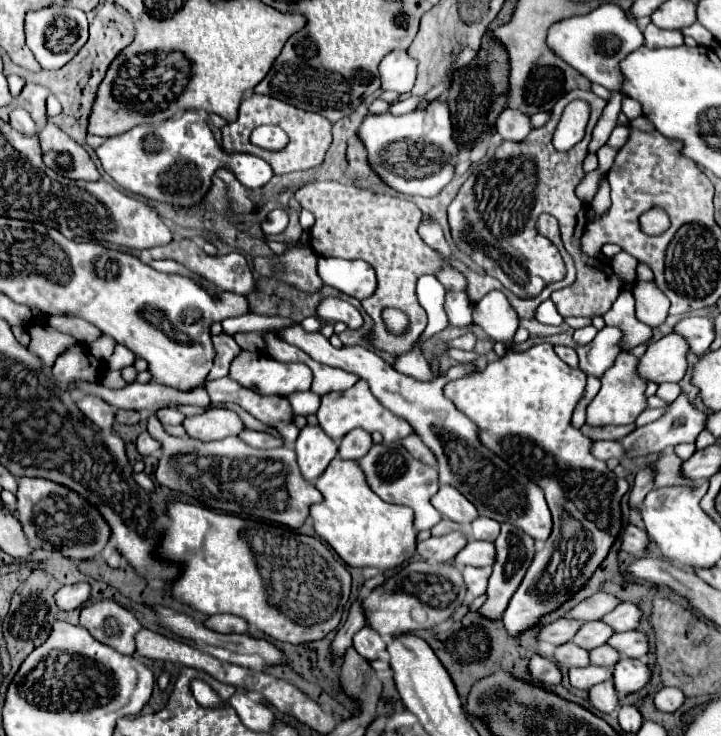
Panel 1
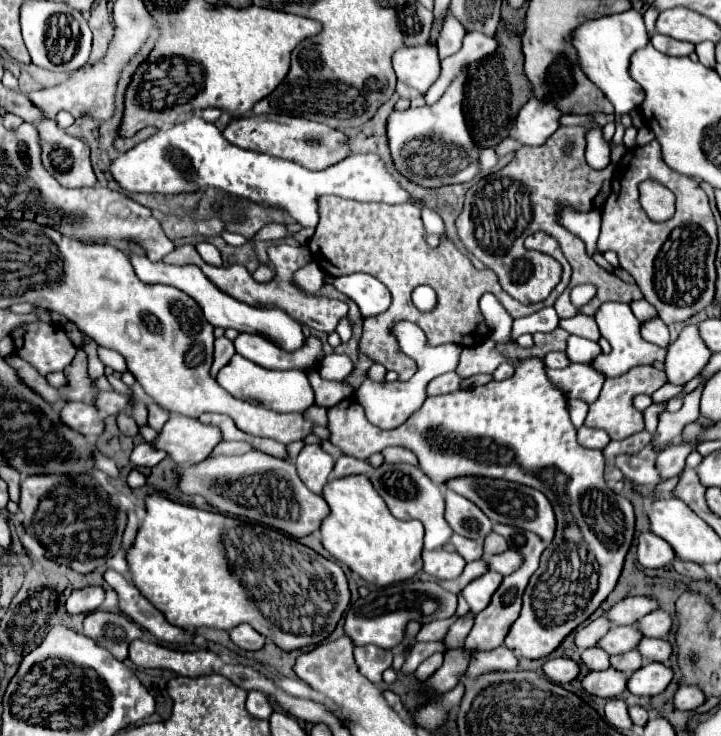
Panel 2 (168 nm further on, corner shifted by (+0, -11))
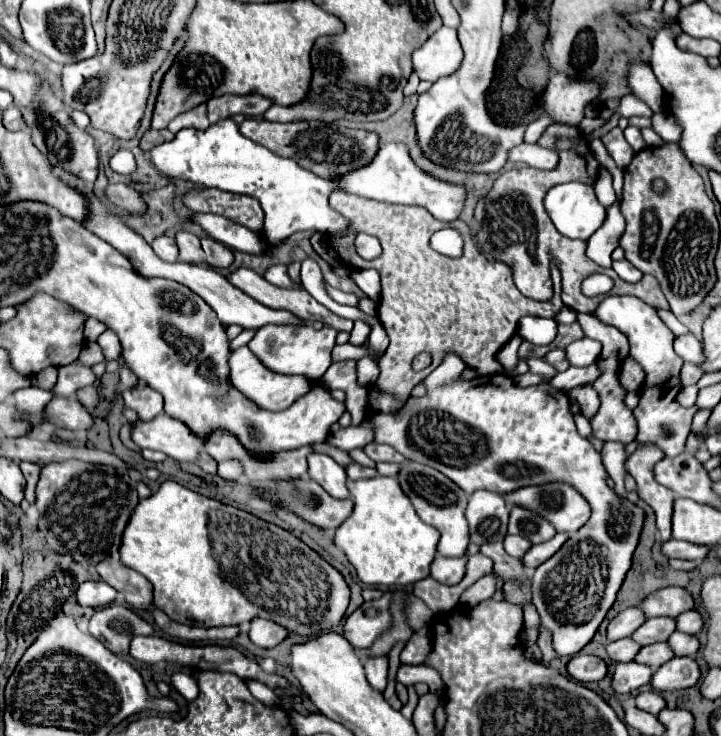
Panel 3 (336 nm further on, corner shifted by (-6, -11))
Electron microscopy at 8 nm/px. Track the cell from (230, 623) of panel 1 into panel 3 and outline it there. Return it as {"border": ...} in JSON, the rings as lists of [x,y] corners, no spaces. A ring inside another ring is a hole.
{"border":[[[253,618],[249,628],[249,640],[259,648],[275,648],[289,632],[279,624],[263,618]]]}

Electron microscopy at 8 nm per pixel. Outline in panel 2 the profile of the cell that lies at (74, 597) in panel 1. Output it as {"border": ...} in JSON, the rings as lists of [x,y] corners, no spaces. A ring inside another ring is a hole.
{"border":[[[85,586],[81,590],[73,590],[73,594],[67,598],[67,612],[79,614],[79,612],[93,612],[97,610],[105,600],[105,590],[101,586]]]}

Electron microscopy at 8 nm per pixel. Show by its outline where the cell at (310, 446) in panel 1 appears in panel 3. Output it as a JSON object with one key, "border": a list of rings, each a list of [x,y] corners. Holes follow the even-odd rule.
{"border":[[[309,454],[307,456],[309,462],[309,476],[321,484],[333,498],[349,498],[349,492],[345,488],[345,468],[339,466],[331,456],[327,454]]]}

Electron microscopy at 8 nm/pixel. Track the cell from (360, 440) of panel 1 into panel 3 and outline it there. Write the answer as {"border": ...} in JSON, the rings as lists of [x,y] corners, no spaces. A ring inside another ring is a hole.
{"border":[[[351,462],[349,466],[345,466],[345,472],[347,472],[349,480],[361,480],[361,478],[373,478],[373,476],[377,476],[375,468],[365,468],[365,466],[357,464],[357,462]]]}

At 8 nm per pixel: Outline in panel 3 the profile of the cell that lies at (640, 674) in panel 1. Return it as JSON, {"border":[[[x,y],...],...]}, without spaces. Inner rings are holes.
{"border":[[[671,658],[651,676],[651,686],[657,692],[681,690],[693,686],[699,680],[699,674],[699,666],[693,658]]]}

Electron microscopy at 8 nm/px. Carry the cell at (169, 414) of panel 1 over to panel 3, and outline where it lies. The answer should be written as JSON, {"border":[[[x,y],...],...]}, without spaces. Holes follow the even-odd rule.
{"border":[[[145,384],[133,390],[125,390],[123,400],[125,400],[125,406],[135,410],[139,418],[145,422],[151,422],[155,416],[163,412],[163,396]]]}

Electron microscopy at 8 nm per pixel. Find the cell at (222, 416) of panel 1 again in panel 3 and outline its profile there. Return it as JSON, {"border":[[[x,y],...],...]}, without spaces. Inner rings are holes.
{"border":[[[159,414],[151,422],[133,424],[133,440],[139,448],[149,448],[167,454],[177,462],[197,462],[203,440],[195,436],[187,424],[167,414]]]}

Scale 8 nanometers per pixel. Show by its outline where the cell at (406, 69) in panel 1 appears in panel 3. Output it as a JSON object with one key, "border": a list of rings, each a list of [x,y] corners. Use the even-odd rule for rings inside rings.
{"border":[[[441,26],[427,42],[411,54],[413,72],[431,84],[441,76],[453,74],[463,60],[463,50],[457,40],[457,30]]]}

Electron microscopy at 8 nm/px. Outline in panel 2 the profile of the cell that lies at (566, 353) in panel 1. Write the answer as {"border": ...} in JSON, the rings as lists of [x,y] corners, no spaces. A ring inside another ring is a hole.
{"border":[[[549,352],[545,358],[543,358],[545,366],[549,368],[567,368],[569,366],[569,358],[565,356],[565,352]]]}

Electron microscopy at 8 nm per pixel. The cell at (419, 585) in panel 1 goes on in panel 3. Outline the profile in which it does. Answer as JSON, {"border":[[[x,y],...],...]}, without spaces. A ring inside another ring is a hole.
{"border":[[[385,592],[381,598],[363,602],[345,622],[343,636],[351,642],[353,648],[363,650],[371,648],[373,642],[391,630],[393,616],[391,616],[391,592]]]}

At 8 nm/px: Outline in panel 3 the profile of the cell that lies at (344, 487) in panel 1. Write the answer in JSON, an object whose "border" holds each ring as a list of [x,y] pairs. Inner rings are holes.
{"border":[[[395,478],[347,480],[347,490],[353,500],[353,512],[337,528],[335,544],[347,554],[361,582],[373,586],[407,586],[427,578],[437,552],[439,532],[419,520],[411,502],[403,496],[399,484],[395,484]]]}

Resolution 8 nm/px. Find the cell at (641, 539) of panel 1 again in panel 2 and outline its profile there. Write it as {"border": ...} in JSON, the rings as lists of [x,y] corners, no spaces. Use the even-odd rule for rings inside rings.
{"border":[[[643,532],[639,536],[639,546],[637,546],[637,560],[641,562],[643,568],[663,568],[675,558],[675,552],[669,542],[661,540],[653,532]]]}

